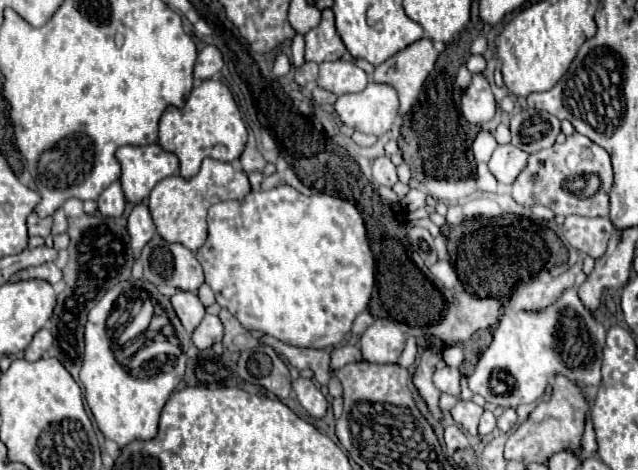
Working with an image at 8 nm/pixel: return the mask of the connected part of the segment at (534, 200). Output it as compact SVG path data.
M573 133L565 143L555 143L529 157L527 167L513 183L513 199L519 205L543 205L555 215L581 215L581 217L607 217L609 191L613 187L613 169L609 153L581 133Z

